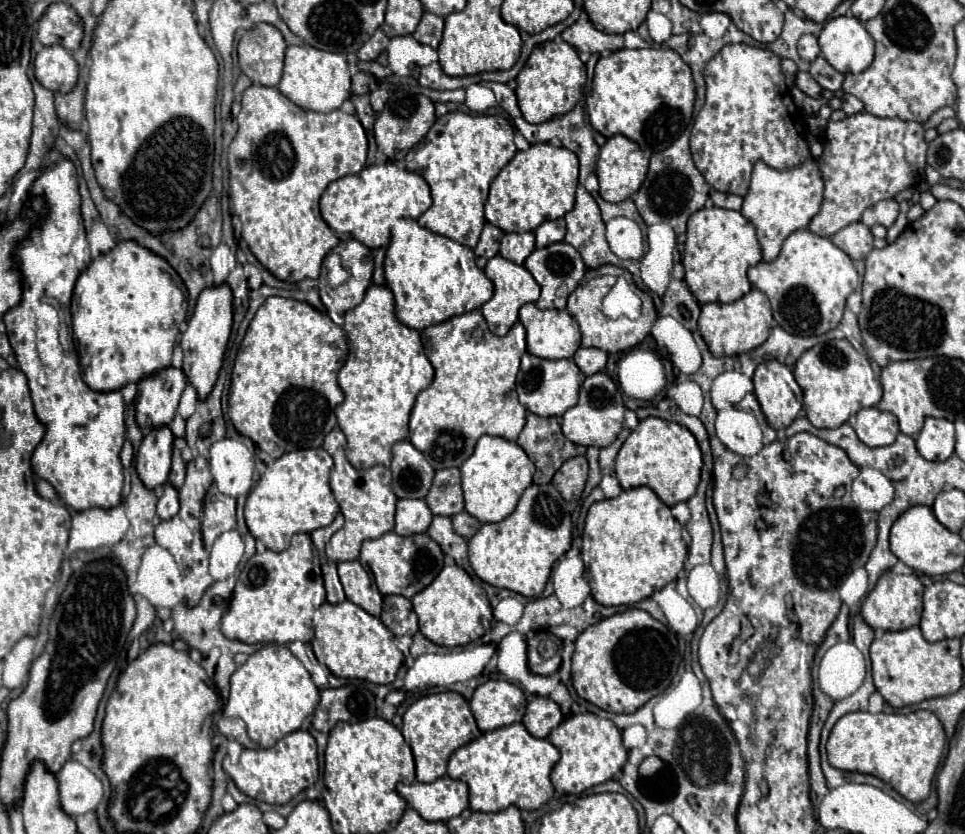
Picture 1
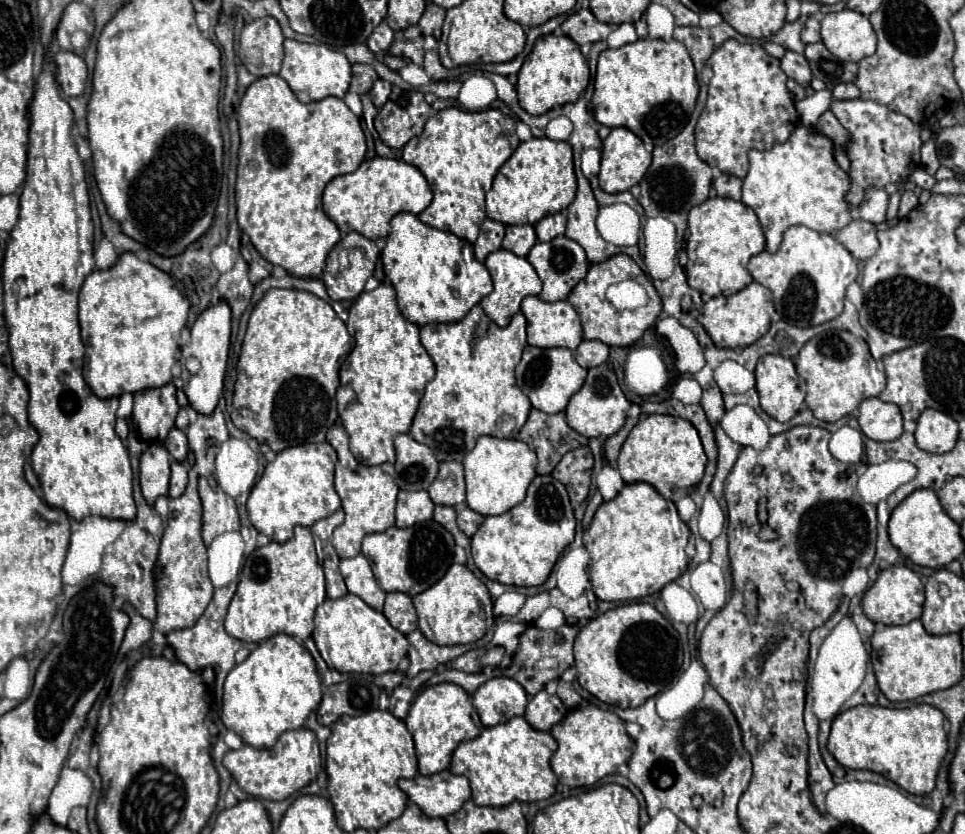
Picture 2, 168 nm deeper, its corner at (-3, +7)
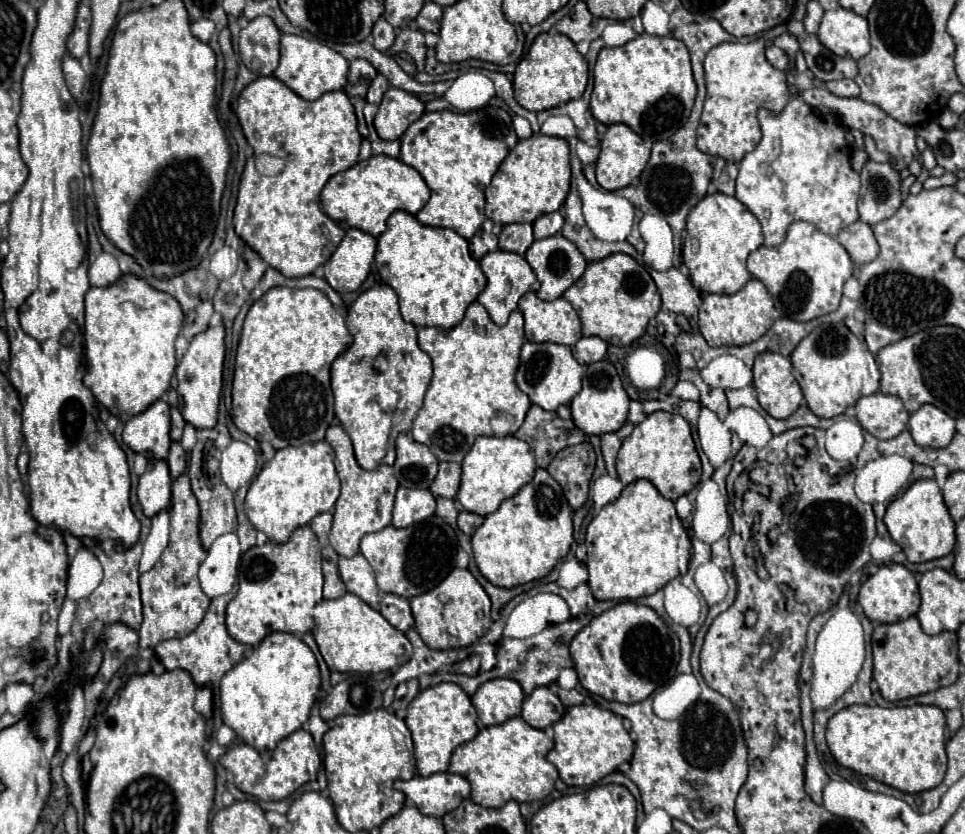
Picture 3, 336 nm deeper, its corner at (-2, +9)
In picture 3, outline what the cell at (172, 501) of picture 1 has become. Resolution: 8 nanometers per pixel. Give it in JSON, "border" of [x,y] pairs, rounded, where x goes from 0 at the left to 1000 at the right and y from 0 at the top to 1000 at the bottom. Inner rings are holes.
{"border":[[[180,529],[178,531],[178,536],[176,536],[176,546],[174,546],[174,560],[176,560],[176,570],[182,574],[184,570],[189,570],[191,567],[191,562],[193,562],[193,543],[191,543],[191,538],[187,536],[187,531],[184,529]]]}

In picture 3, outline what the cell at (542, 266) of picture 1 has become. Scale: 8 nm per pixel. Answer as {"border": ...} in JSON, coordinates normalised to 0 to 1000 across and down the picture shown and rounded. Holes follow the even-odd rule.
{"border":[[[580,279],[578,282],[572,282],[572,284],[566,284],[566,287],[558,287],[553,289],[547,301],[545,301],[545,313],[549,315],[553,330],[558,332],[560,337],[560,349],[558,349],[558,356],[564,359],[564,361],[572,361],[572,359],[578,359],[584,354],[584,349],[597,339],[605,323],[607,323],[607,311],[603,308],[603,303],[597,299],[597,294],[593,289],[589,289],[587,284],[582,284]]]}

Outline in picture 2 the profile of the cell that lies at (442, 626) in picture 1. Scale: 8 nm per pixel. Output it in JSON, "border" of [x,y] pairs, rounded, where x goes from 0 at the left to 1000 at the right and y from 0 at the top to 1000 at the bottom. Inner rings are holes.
{"border":[[[469,675],[463,687],[442,709],[428,716],[434,737],[434,754],[453,773],[482,773],[498,766],[511,749],[511,721],[507,706],[482,680]]]}

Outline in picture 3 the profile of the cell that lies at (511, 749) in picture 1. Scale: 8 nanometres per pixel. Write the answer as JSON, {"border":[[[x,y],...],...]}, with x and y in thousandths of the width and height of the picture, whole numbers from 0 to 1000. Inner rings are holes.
{"border":[[[531,860],[520,869],[502,872],[489,888],[473,896],[464,924],[485,932],[487,959],[499,968],[520,968],[526,960],[547,963],[564,958],[574,946],[578,924],[566,910],[572,896],[574,891],[564,876],[549,872],[541,860]]]}

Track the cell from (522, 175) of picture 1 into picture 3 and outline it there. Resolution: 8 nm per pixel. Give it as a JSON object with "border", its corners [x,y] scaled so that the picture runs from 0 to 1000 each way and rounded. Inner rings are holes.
{"border":[[[553,159],[547,167],[539,167],[504,227],[504,260],[516,270],[526,270],[551,267],[560,258],[578,253],[591,227],[589,183],[589,169],[582,164]]]}

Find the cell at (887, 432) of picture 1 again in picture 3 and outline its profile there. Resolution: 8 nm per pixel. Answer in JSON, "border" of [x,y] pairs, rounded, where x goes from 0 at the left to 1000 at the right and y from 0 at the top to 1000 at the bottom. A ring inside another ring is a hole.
{"border":[[[908,469],[887,483],[887,500],[908,526],[924,526],[939,514],[943,495],[933,483],[933,476]]]}

